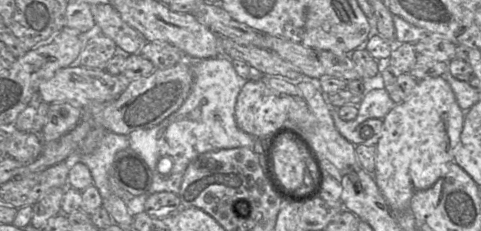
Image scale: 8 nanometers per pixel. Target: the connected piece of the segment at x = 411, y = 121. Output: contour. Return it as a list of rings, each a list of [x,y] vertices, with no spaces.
[[[442,76],[419,80],[411,95],[404,102],[396,104],[393,109],[383,118],[383,132],[378,143],[376,144],[376,166],[374,173],[370,174],[374,177],[392,212],[409,211],[410,201],[414,193],[432,187],[436,181],[445,174],[445,167],[449,163],[453,162],[455,149],[460,141],[460,135],[464,125],[464,118],[465,111],[458,105],[452,88]]]

